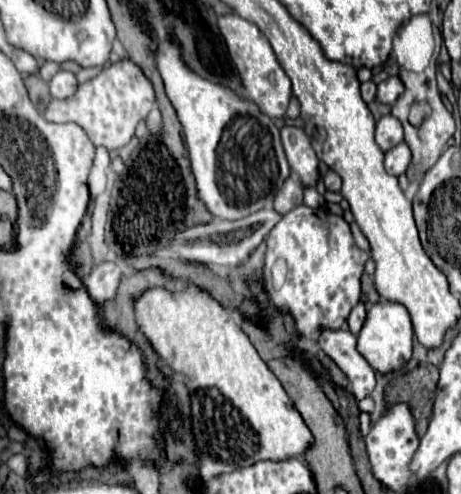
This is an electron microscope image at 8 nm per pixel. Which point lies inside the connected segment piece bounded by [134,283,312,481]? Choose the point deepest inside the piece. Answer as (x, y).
(240, 413)

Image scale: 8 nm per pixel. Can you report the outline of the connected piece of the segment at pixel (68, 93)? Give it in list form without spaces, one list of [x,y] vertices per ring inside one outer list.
[[[58,71],[52,81],[50,81],[50,95],[54,99],[66,99],[72,97],[76,91],[78,83],[76,83],[76,75],[70,71]]]

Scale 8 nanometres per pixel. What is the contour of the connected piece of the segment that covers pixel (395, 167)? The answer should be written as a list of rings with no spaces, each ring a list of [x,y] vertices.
[[[398,143],[396,147],[392,147],[384,153],[384,167],[390,175],[406,173],[410,161],[412,161],[412,155],[410,155],[410,149],[406,147],[406,143]]]

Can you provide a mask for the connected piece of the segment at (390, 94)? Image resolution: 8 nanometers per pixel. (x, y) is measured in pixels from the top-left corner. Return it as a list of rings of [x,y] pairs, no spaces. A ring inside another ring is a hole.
[[[388,77],[386,81],[382,81],[382,83],[378,85],[376,101],[392,105],[400,95],[402,95],[402,81],[400,81],[398,77]]]

